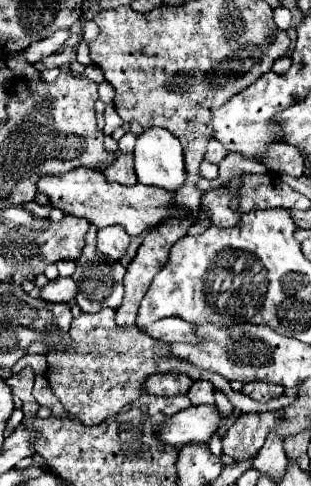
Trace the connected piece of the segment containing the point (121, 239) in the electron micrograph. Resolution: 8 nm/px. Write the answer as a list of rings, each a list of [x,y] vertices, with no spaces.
[[[105,227],[99,229],[97,233],[97,249],[105,255],[105,257],[113,257],[113,259],[121,259],[125,255],[129,247],[129,235],[115,227]]]

